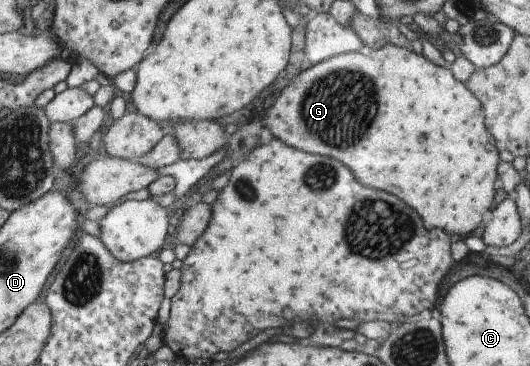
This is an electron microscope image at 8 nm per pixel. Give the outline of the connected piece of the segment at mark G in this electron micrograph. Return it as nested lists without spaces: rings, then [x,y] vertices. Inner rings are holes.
[[[383,44],[379,49],[371,50],[369,54],[365,55],[355,51],[331,56],[305,70],[301,70],[283,85],[285,87],[281,88],[278,97],[266,110],[261,120],[263,127],[267,127],[273,137],[293,149],[301,149],[301,151],[309,151],[309,153],[319,153],[319,155],[327,155],[327,157],[333,157],[333,159],[341,161],[353,173],[353,177],[357,181],[361,181],[361,185],[387,191],[391,195],[395,193],[397,199],[405,201],[405,205],[409,205],[411,209],[415,209],[419,213],[419,217],[423,219],[425,229],[439,227],[443,231],[451,231],[449,235],[453,239],[463,239],[469,236],[469,233],[476,227],[482,225],[484,219],[489,214],[489,207],[491,207],[493,194],[496,191],[493,189],[493,181],[497,179],[495,167],[497,167],[499,162],[497,156],[499,147],[484,124],[484,113],[481,104],[467,89],[465,84],[453,78],[448,67],[437,66],[425,58],[423,54],[415,53],[412,49],[407,50],[403,46]]]

